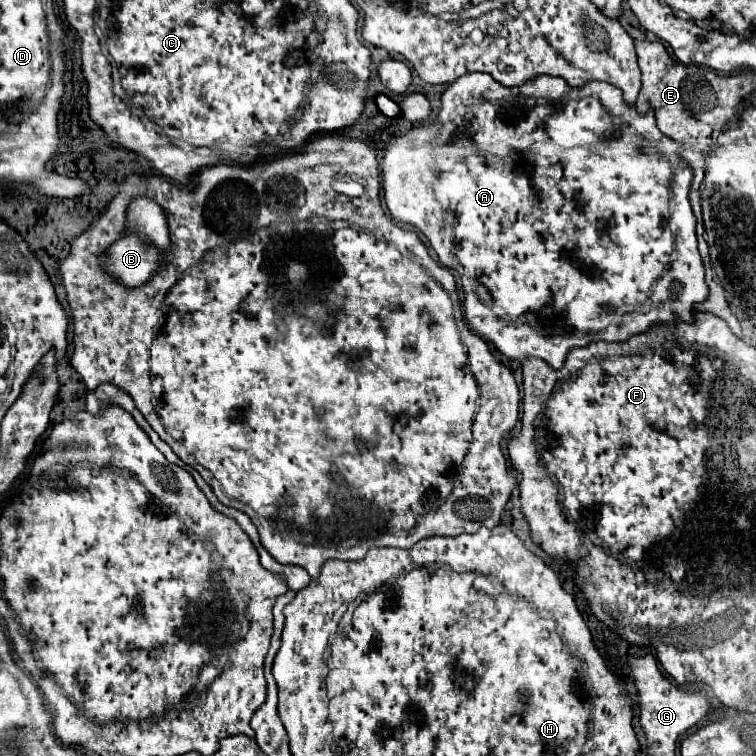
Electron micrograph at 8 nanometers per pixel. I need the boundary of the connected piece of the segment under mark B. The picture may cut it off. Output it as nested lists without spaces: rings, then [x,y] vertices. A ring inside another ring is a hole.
[[[137,196],[131,204],[129,204],[129,212],[127,212],[127,220],[129,220],[129,234],[125,238],[121,238],[117,244],[113,244],[107,254],[101,258],[105,264],[105,270],[119,278],[125,286],[135,288],[145,284],[153,272],[161,266],[161,254],[171,248],[171,240],[167,234],[167,218],[165,212],[161,210],[161,206],[145,196]]]

